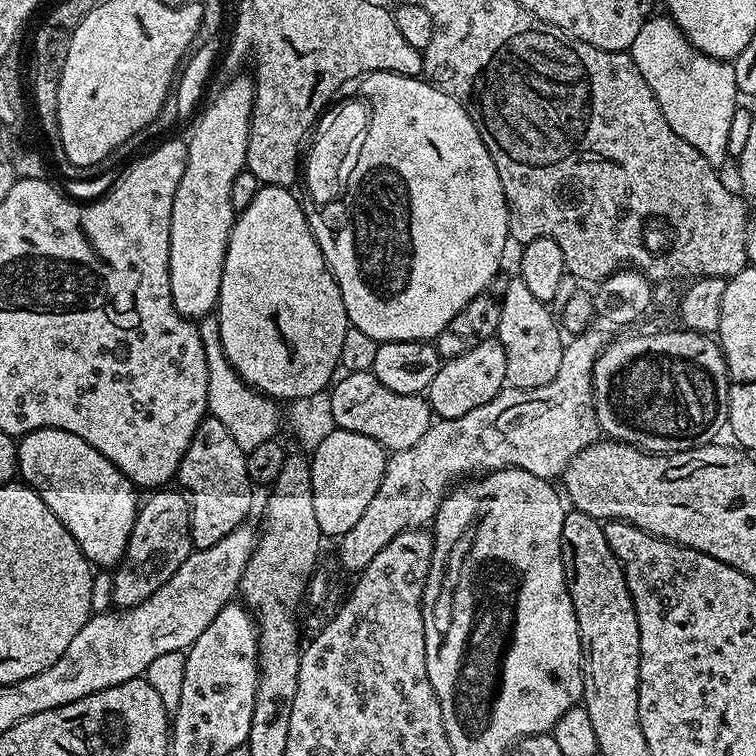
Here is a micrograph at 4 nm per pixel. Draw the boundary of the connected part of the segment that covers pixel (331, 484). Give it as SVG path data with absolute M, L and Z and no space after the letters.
M335 428L311 453L309 464L311 466L311 492L314 494L314 514L317 515L318 528L323 537L333 536L339 538L348 533L362 518L363 511L370 504L378 486L381 485L382 474L385 473L388 452L374 439L364 434L355 434L354 431L342 431Z

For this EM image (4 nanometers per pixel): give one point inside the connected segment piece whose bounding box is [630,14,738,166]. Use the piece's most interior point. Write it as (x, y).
(694, 92)

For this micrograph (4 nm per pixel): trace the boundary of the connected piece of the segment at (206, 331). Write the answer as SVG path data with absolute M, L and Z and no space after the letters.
M213 314L205 316L199 321L202 350L206 354L206 398L208 399L207 415L218 418L226 431L234 437L234 442L244 453L254 450L254 446L262 446L262 442L273 439L277 435L276 427L282 424L276 408L277 401L270 396L264 396L254 388L249 388L235 370L228 365L227 358L222 350L222 338L218 318Z

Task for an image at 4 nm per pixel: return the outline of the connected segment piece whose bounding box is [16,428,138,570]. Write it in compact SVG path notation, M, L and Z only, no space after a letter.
M57 428L34 430L19 437L16 445L16 467L19 479L29 488L33 488L38 498L42 498L42 502L46 502L46 506L54 510L58 522L62 522L62 526L70 530L74 542L78 542L89 564L100 570L115 569L128 551L130 530L138 511L138 489L128 481L126 474L122 474L122 470L118 470L118 466L114 466L110 458L98 454L98 450L90 446L90 442L82 442L78 434L70 434Z

